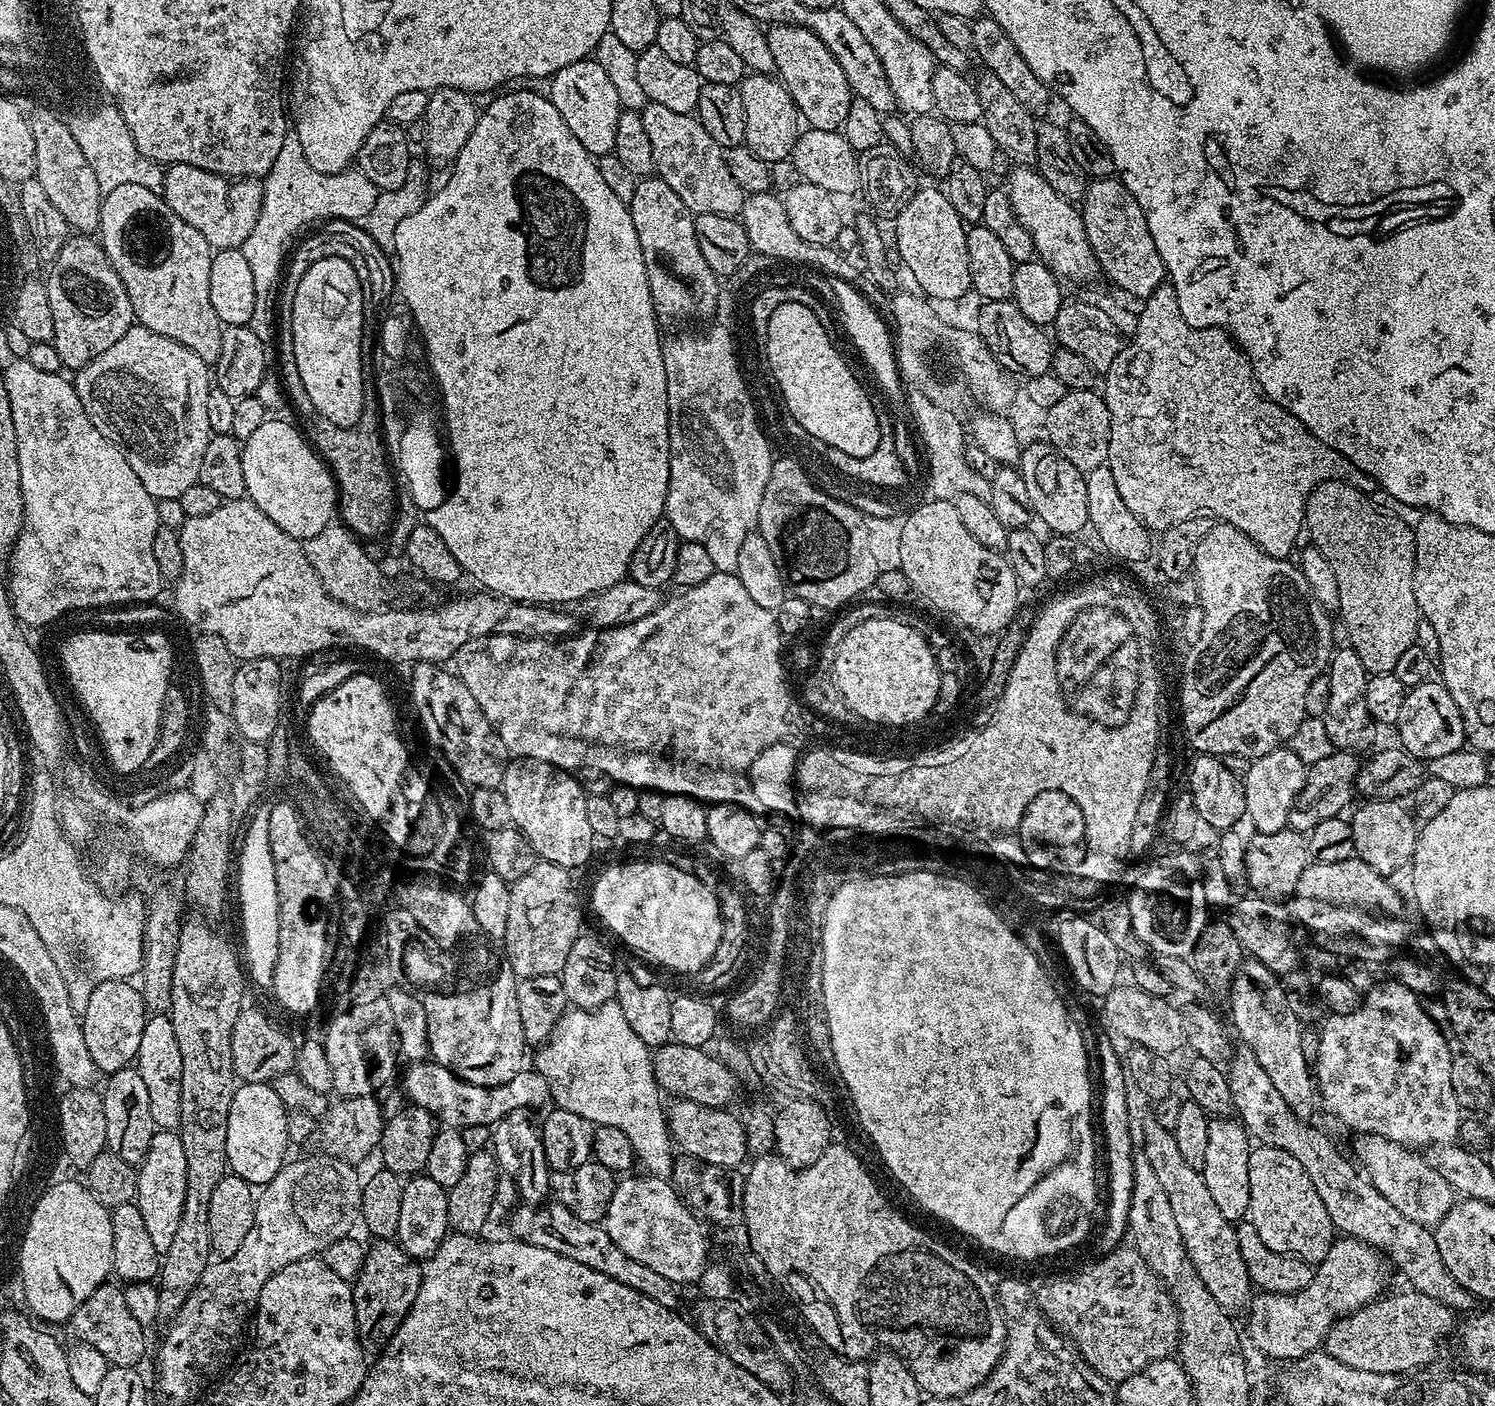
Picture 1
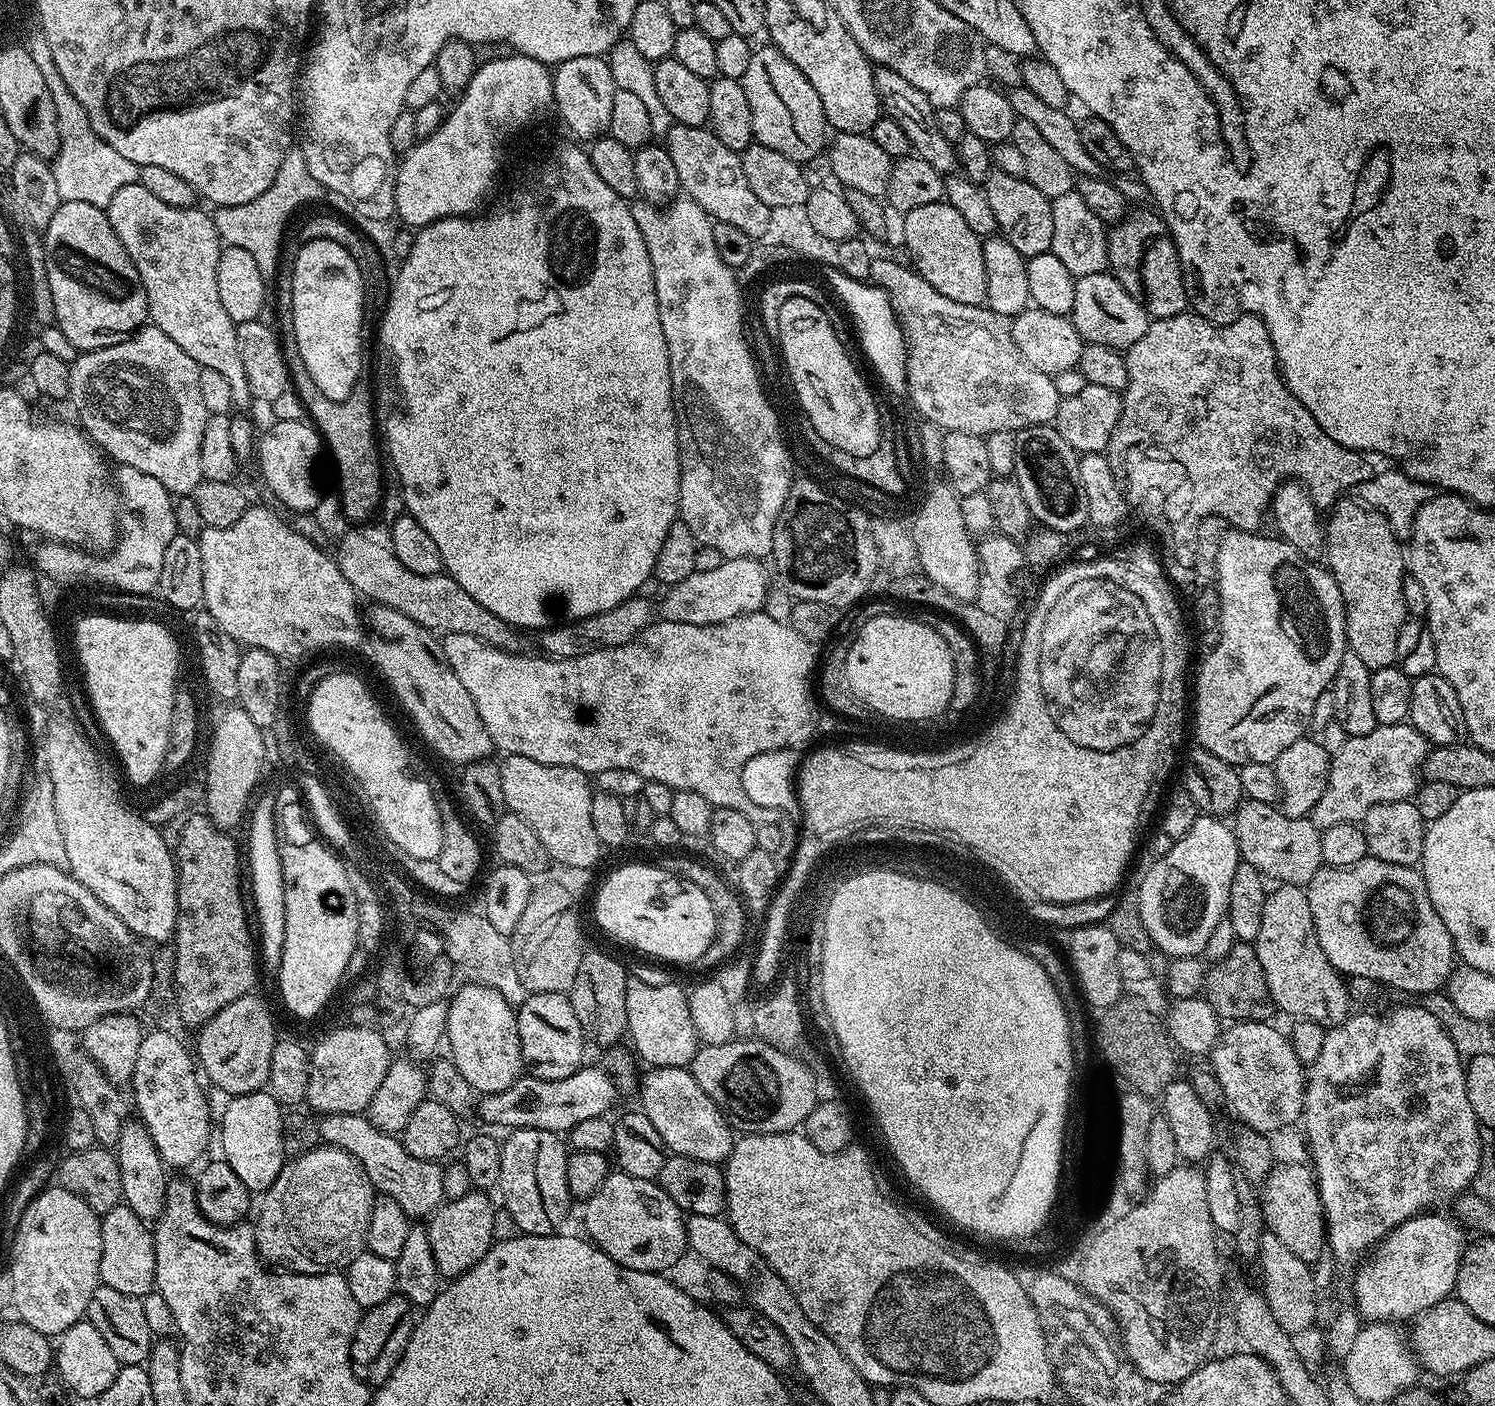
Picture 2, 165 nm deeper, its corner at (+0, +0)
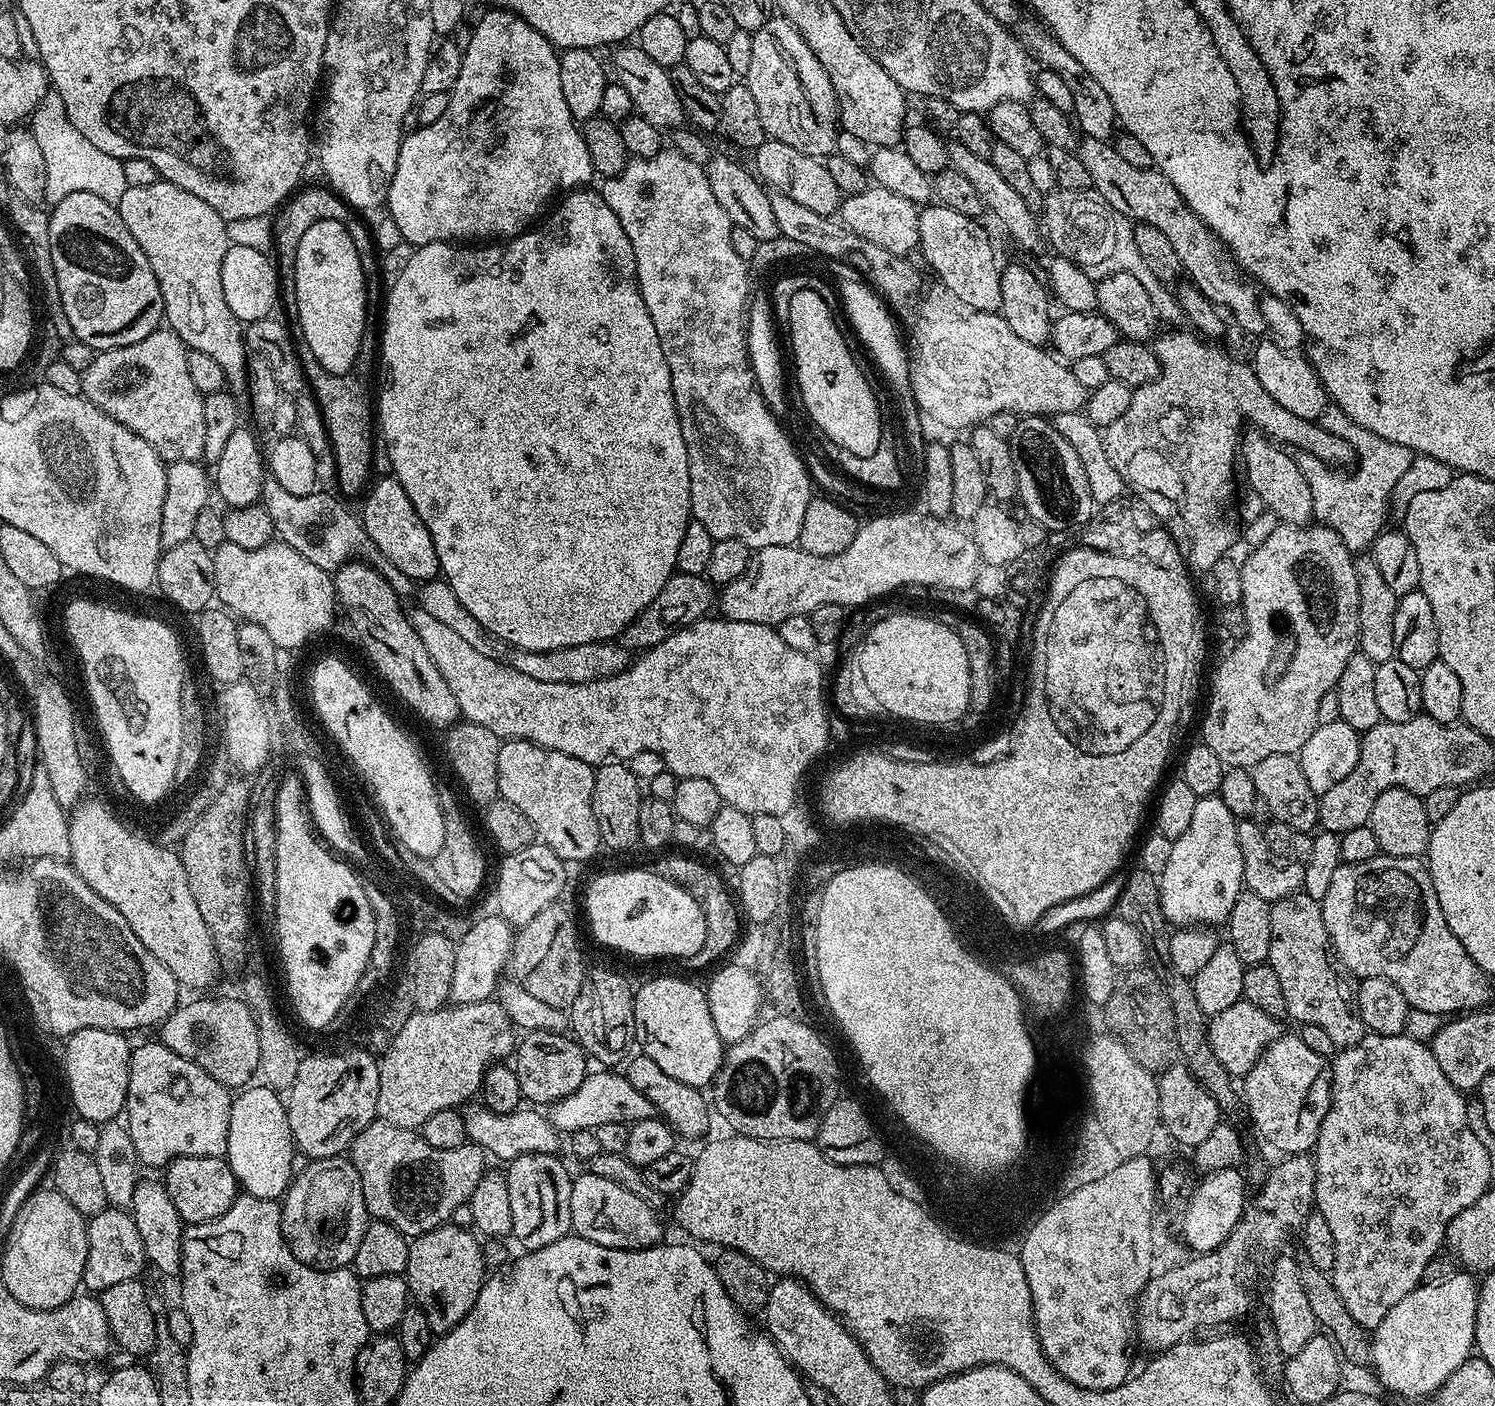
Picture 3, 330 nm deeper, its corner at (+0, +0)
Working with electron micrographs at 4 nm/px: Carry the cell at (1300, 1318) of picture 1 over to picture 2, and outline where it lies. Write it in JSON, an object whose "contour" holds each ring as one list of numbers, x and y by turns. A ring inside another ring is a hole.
{"contour":[[1421,1214,1399,1224,1389,1236,1385,1236,1372,1249,1367,1259,1355,1269,1357,1272,1354,1307,1365,1321,1401,1322,1400,1320,1406,1319,1407,1316,1415,1318,1430,1306,1449,1299,1455,1293,1458,1268,1466,1247,1465,1229,1459,1219,1451,1215,1450,1217,1432,1215,1436,1214]]}

